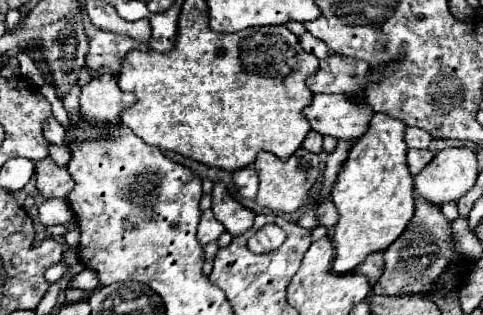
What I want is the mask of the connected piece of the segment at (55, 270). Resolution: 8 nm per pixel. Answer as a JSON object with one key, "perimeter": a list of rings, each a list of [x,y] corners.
{"perimeter":[[[58,261],[56,265],[52,265],[52,267],[46,271],[46,279],[48,279],[48,283],[58,281],[58,279],[60,279],[60,277],[66,273],[66,269],[68,269],[66,261]]]}

